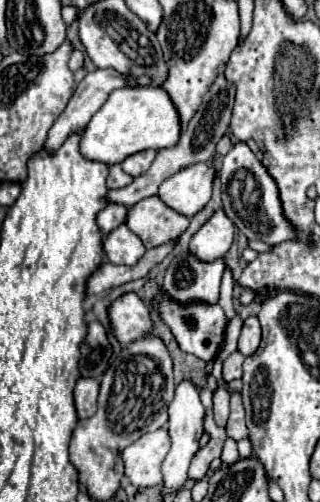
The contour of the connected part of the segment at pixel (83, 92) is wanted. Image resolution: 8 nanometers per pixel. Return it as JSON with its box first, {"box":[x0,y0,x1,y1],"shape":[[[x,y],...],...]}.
{"box":[44,69,128,153],"shape":[[[96,69],[96,71],[88,73],[78,83],[64,113],[50,127],[44,149],[48,153],[58,151],[70,135],[74,135],[86,127],[90,117],[108,99],[110,91],[126,87],[126,85],[128,85],[126,79],[122,79],[122,75],[118,75],[116,71],[110,71],[110,69]]]}

